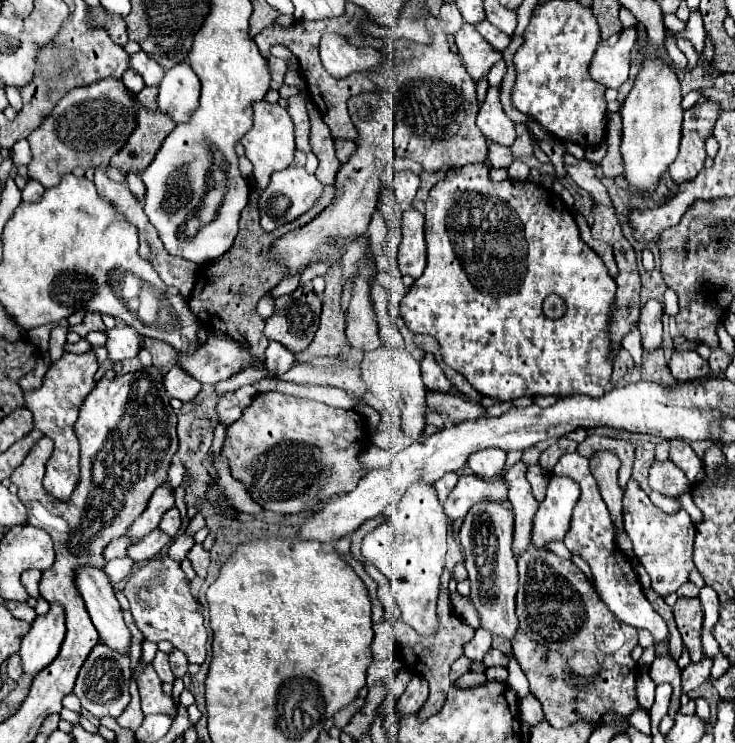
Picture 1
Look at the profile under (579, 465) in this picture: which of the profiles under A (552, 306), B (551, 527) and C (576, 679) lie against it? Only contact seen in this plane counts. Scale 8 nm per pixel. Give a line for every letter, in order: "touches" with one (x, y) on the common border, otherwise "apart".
A: apart
B: touches (578, 498)
C: touches (611, 610)

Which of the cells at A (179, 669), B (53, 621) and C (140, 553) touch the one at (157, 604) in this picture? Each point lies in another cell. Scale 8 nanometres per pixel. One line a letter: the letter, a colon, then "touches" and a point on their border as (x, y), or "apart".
A: touches (183, 653)
B: apart
C: touches (153, 558)

